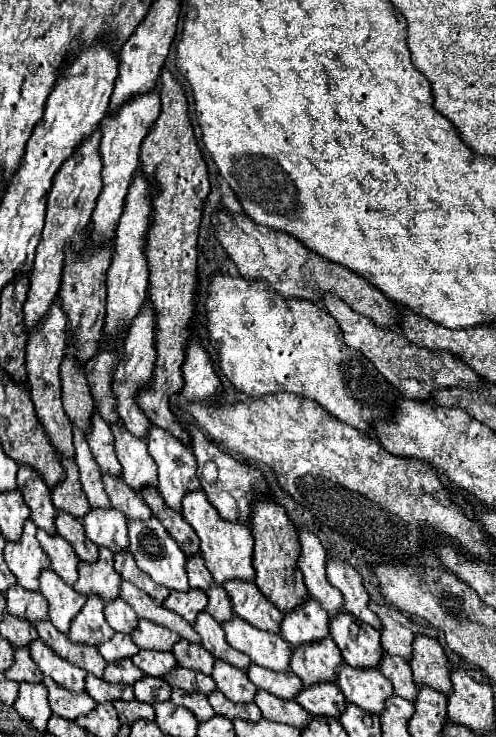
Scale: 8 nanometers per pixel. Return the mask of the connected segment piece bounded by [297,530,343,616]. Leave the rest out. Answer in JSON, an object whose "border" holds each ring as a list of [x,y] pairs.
{"border":[[[305,530],[299,532],[299,544],[301,554],[297,558],[297,566],[303,572],[305,586],[309,594],[321,602],[321,606],[329,612],[329,616],[333,616],[335,612],[341,610],[343,596],[341,592],[337,592],[337,588],[333,588],[333,584],[329,584],[325,576],[325,560],[327,560],[325,548],[313,532]]]}

